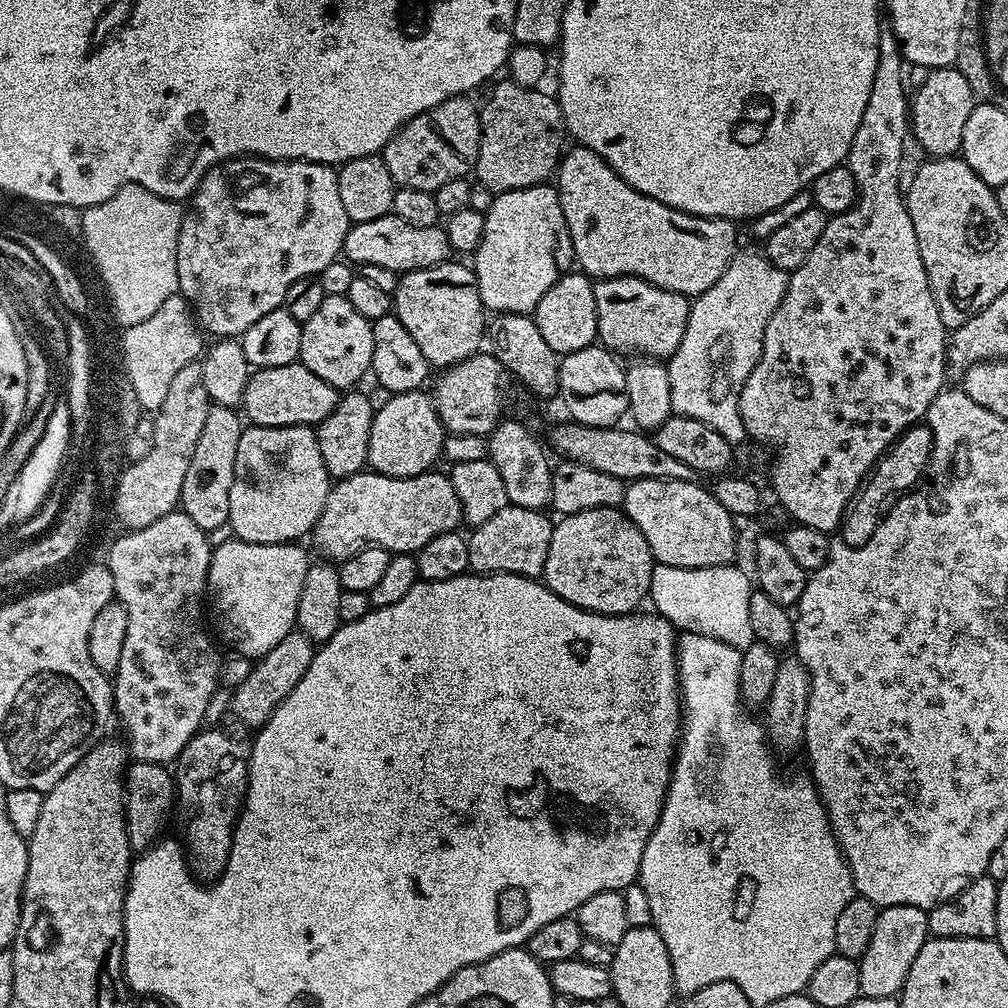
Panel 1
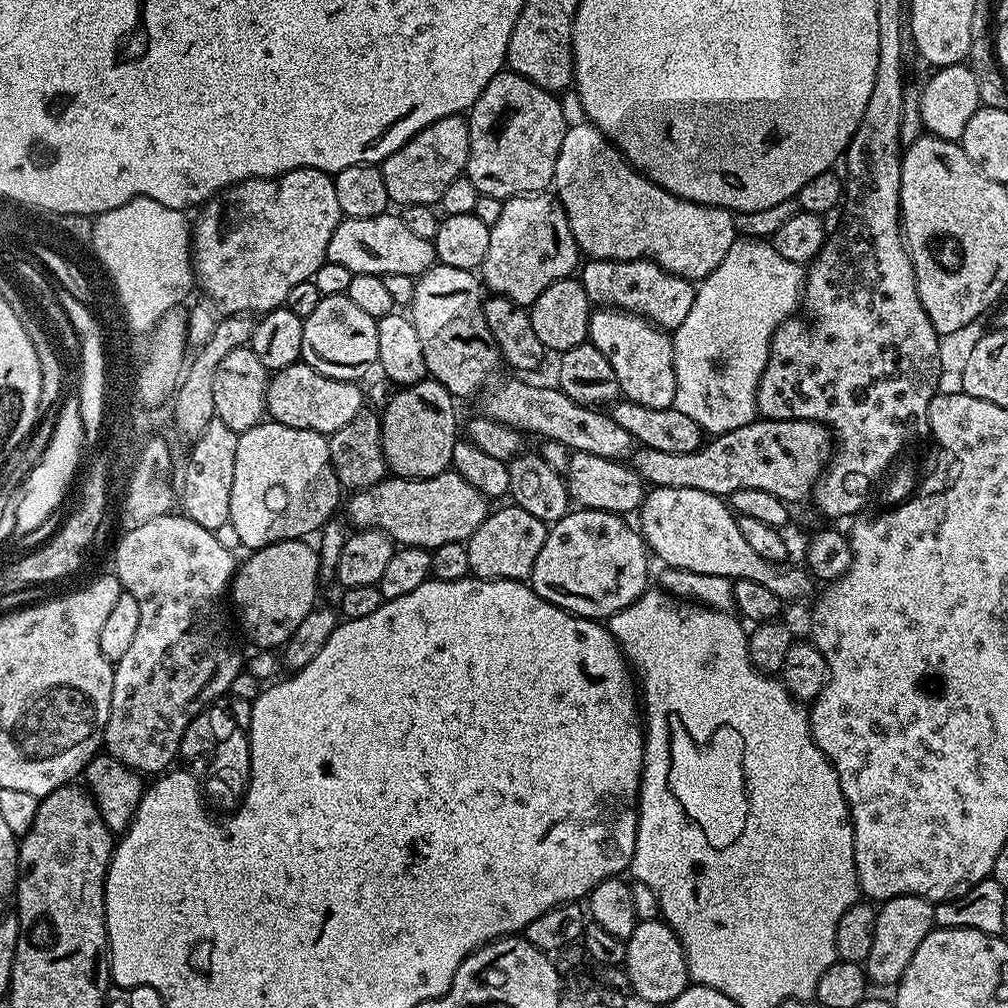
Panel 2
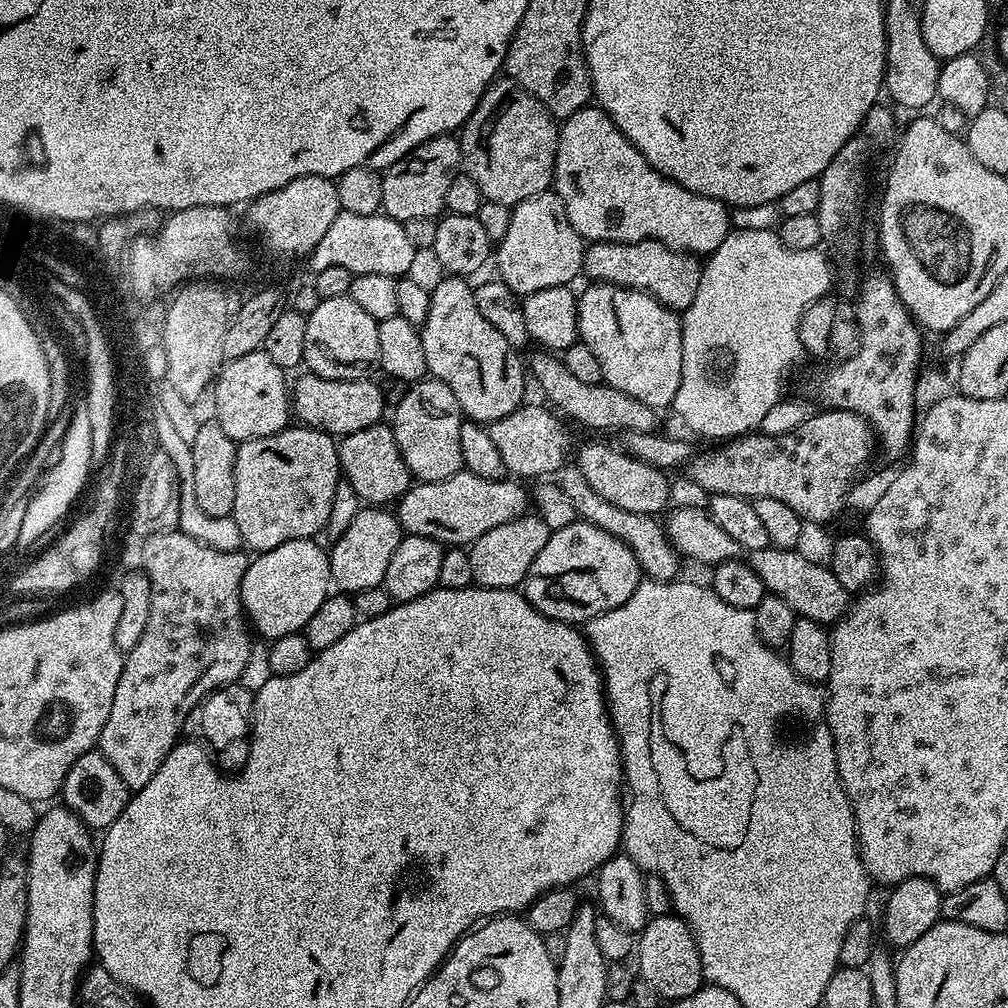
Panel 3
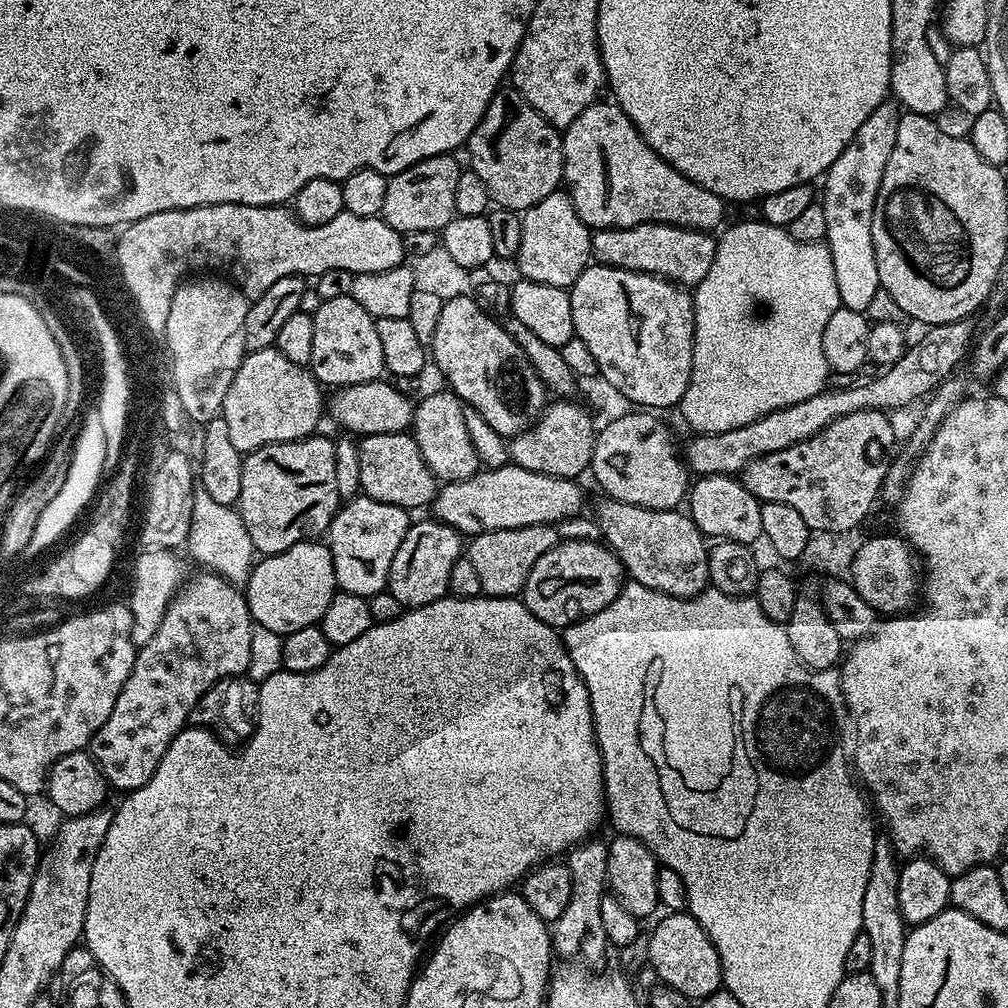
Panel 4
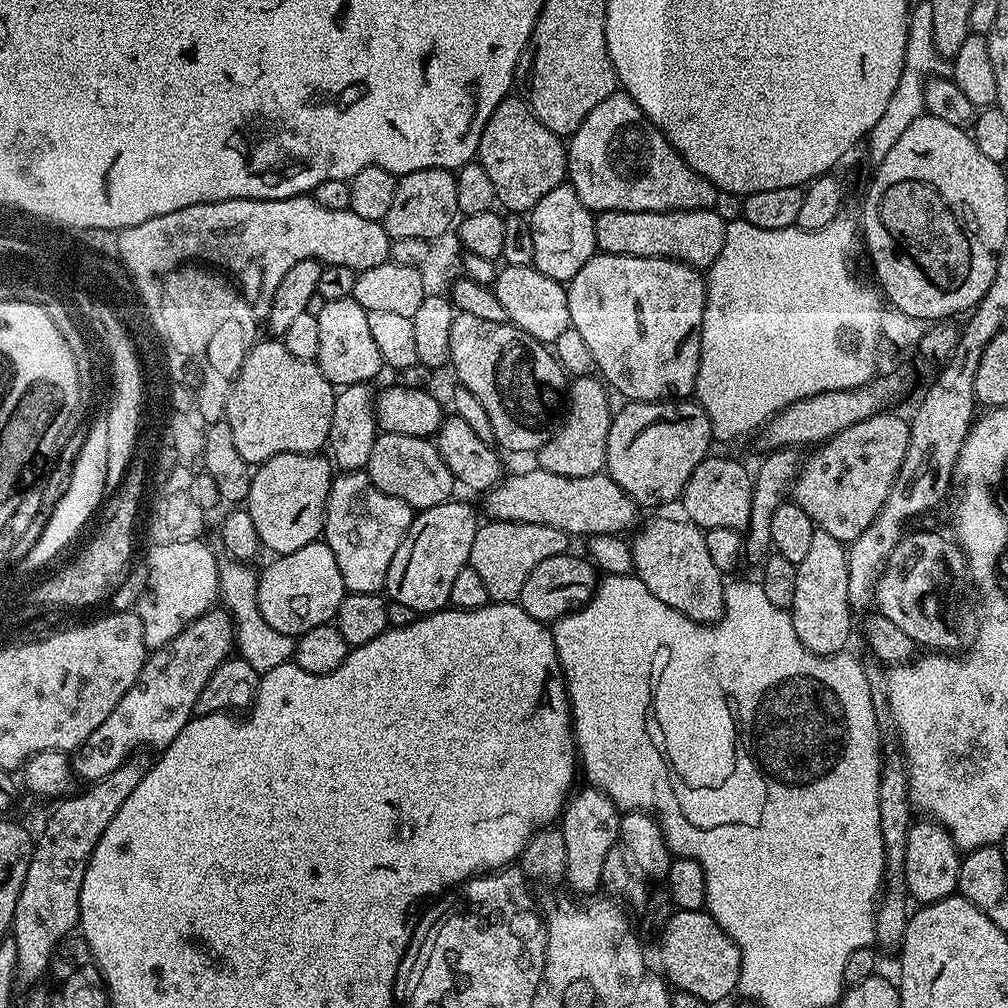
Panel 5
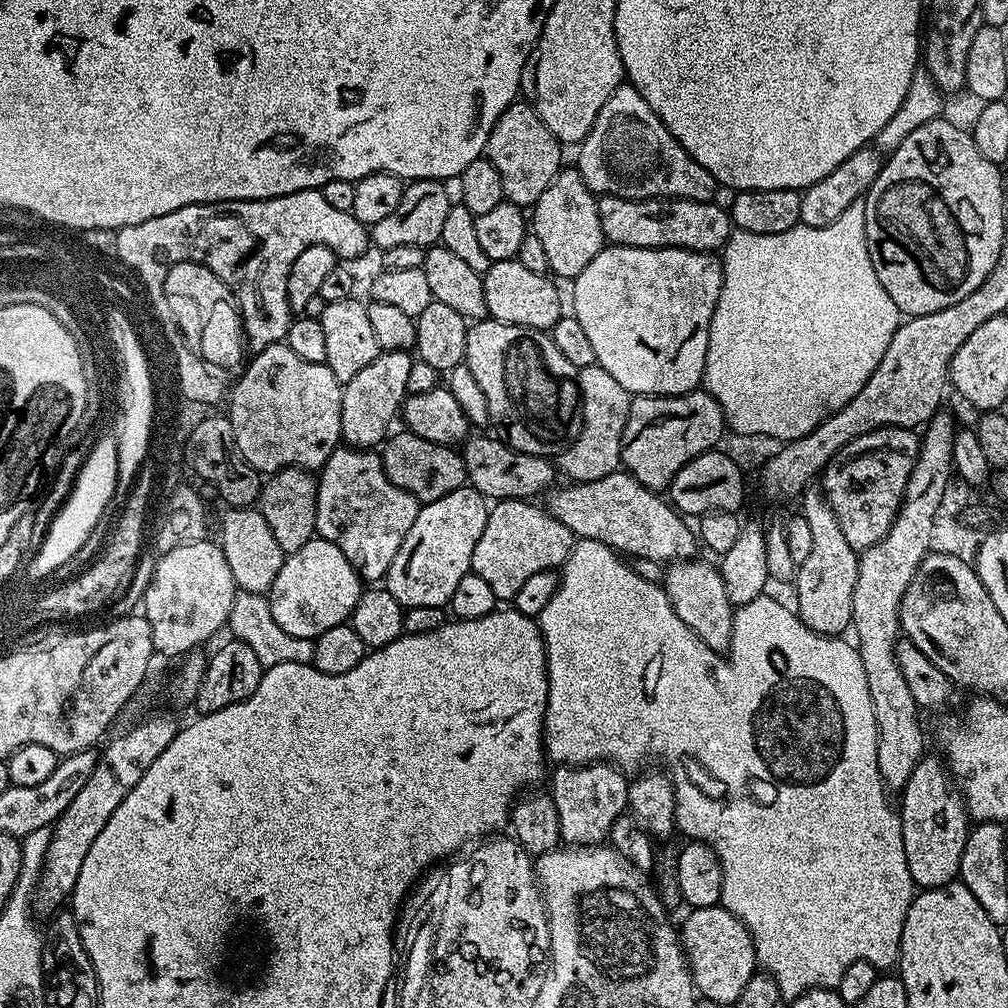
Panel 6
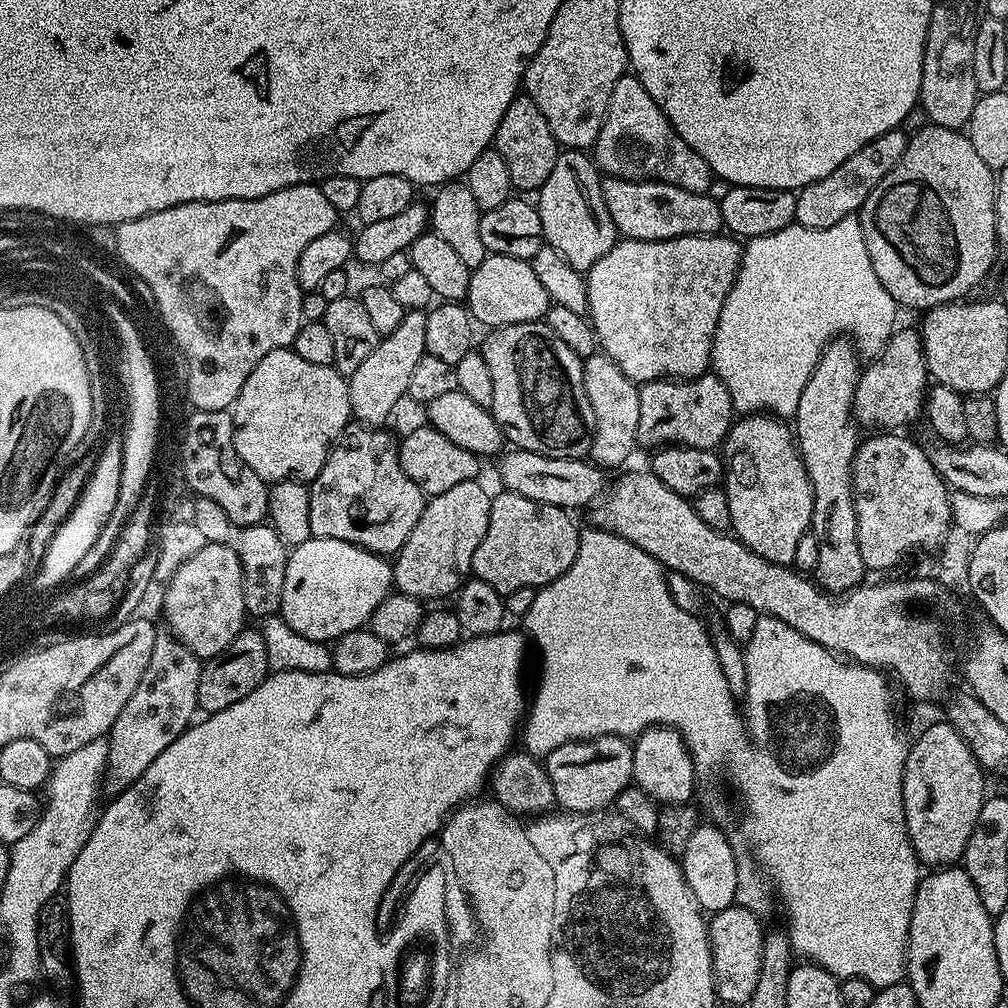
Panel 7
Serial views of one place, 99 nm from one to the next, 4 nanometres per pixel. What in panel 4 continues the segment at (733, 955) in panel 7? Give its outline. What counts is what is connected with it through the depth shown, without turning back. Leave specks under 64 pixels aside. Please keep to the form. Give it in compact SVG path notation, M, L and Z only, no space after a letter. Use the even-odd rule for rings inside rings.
M687 910L668 912L664 914L664 917L662 916L650 929L648 963L651 971L656 971L655 979L659 983L674 986L674 990L686 994L686 998L690 998L693 1002L702 1001L707 996L713 996L715 992L721 991L724 983L722 962L718 958L718 950L714 946L714 942L710 942L710 938L706 934L706 930L702 930L700 923Z

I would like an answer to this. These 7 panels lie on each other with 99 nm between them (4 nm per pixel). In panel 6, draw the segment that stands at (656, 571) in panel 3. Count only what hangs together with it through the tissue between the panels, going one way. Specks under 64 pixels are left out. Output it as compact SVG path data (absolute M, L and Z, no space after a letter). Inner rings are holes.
M700 559L671 563L665 569L662 587L678 618L690 626L706 646L724 654L731 649L735 609L729 602L719 569L713 563L710 565Z

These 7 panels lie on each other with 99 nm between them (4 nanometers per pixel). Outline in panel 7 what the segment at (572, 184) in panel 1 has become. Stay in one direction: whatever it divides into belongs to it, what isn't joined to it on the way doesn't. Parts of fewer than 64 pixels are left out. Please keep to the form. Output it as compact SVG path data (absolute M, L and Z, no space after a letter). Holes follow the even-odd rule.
M625 74L618 86L614 86L608 113L594 145L594 163L604 176L617 176L623 180L656 180L660 184L678 186L691 192L707 193L714 179L710 166L706 166L706 158L694 154L694 150L690 150L690 146L678 138L674 126L670 126L662 110L658 110L658 102L646 94L646 86L642 86L635 74Z

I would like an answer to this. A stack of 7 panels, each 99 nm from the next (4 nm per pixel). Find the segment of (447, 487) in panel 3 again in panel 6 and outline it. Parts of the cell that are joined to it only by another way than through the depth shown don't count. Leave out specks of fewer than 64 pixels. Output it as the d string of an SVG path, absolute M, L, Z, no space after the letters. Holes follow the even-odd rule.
M618 470L614 474L606 474L606 478L598 478L589 484L568 482L565 485L565 488L553 487L547 493L546 507L549 514L558 518L558 522L562 522L562 526L566 526L566 530L570 530L573 536L582 540L597 540L628 558L675 562L685 561L697 555L698 536L693 525L691 528L688 525L691 523L677 512L665 497L664 501L660 492L651 492L649 488L642 486L642 482L638 482L638 478L634 478L628 472Z

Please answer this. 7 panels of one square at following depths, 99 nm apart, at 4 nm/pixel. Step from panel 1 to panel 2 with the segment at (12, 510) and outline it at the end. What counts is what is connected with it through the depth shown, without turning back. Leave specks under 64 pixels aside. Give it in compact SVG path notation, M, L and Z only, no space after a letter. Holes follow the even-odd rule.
M67 393L59 403L55 416L57 418L52 438L47 443L46 450L34 468L24 479L24 483L18 492L18 499L14 507L14 528L19 531L39 532L44 524L56 512L56 507L64 500L68 487L72 484L72 478L79 473L82 461L83 448L83 422L80 412L80 400L77 393Z

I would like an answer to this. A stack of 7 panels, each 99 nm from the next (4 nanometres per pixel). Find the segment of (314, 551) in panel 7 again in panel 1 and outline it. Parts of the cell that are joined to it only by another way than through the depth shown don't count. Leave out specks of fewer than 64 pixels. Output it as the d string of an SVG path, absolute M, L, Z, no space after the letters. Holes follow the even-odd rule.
M227 538L213 547L208 571L207 595L210 608L216 611L216 624L224 635L233 653L249 658L259 658L270 654L286 634L296 628L298 598L302 598L302 582L306 582L310 557L299 547L299 543L255 544L235 538Z

